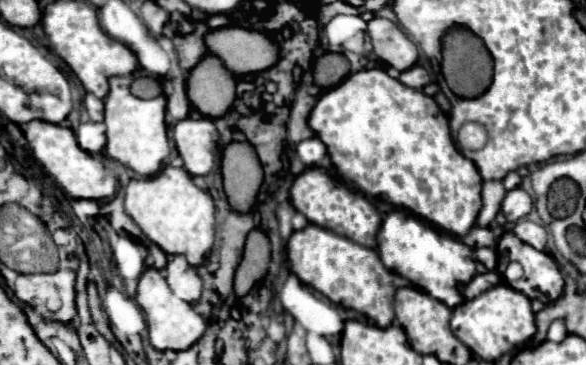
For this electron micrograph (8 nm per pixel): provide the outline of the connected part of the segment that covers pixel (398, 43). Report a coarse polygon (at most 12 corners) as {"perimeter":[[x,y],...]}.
{"perimeter":[[386,18],[368,22],[374,54],[400,72],[418,60],[416,46]]}

